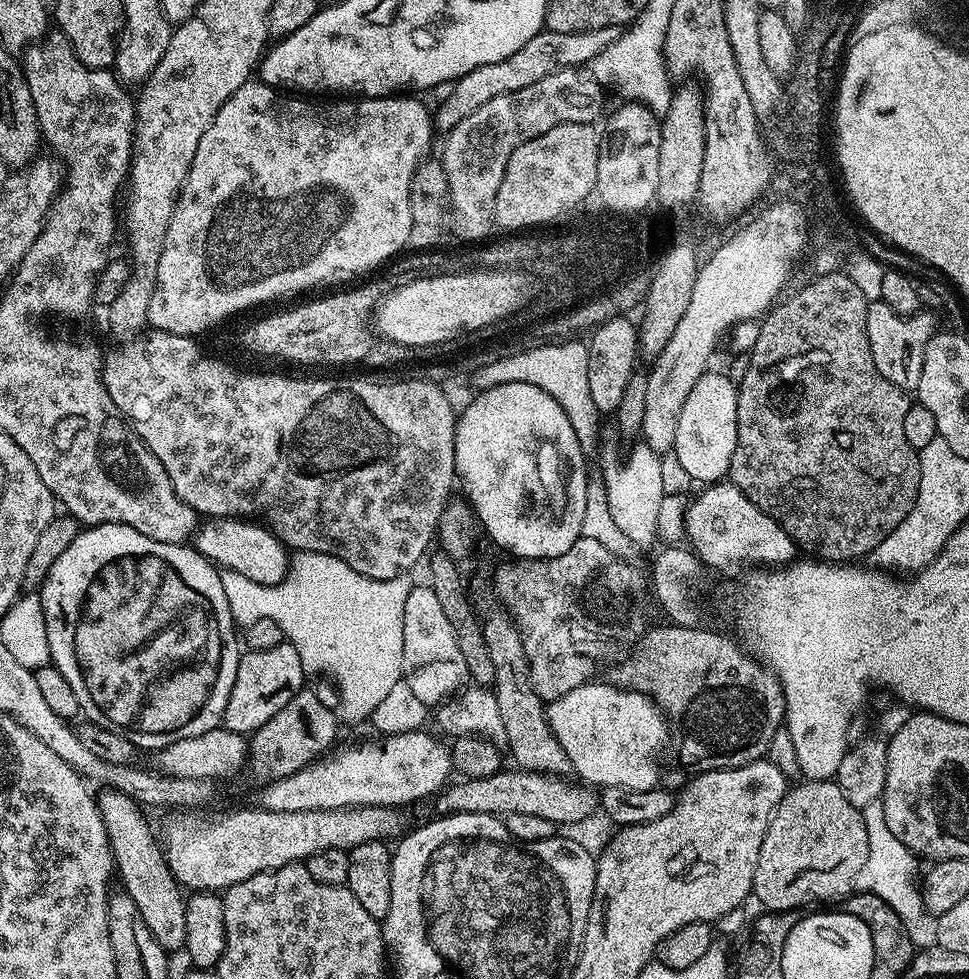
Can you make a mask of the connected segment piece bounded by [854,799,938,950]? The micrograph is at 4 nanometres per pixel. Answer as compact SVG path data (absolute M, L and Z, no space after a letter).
M883 799L870 802L870 805L862 810L862 814L863 821L866 822L867 856L865 865L858 870L854 890L870 892L882 898L902 918L912 944L918 950L937 947L938 918L930 916L925 911L923 895L919 892L917 883L916 886L914 884L916 863L918 863L915 853L891 833L886 824Z

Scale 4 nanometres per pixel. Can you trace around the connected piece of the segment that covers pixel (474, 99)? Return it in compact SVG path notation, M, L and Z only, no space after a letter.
M622 26L603 27L602 30L575 32L574 34L558 34L556 31L550 30L540 31L509 58L502 59L500 62L484 63L455 81L451 87L452 92L433 113L435 129L439 133L446 134L462 118L473 113L478 106L485 105L490 98L496 98L504 93L513 93L514 90L530 86L531 83L538 82L539 79L558 69L579 67L591 63L591 60L602 50L606 50L610 43L616 42L622 32Z

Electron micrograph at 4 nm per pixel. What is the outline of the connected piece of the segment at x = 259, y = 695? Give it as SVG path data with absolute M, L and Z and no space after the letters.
M287 642L274 646L274 650L248 650L241 655L238 662L238 674L234 678L234 686L230 690L230 698L226 702L223 727L241 734L258 731L290 698L297 696L305 687L306 673L302 666L302 658L298 658L298 650Z

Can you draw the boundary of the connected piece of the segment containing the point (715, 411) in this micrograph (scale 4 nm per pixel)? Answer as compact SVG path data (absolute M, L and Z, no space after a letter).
M709 370L694 382L694 388L686 398L686 406L682 406L682 414L678 414L678 434L674 434L671 447L693 482L700 483L701 480L701 485L707 486L727 477L738 438L736 390L737 385L733 381L731 384L722 373Z

